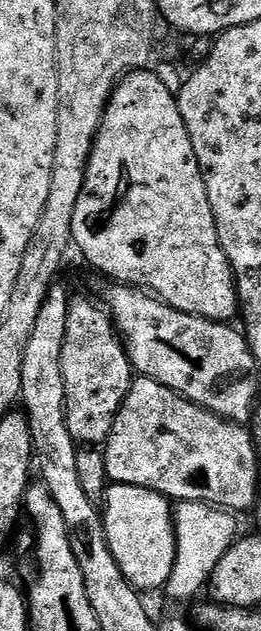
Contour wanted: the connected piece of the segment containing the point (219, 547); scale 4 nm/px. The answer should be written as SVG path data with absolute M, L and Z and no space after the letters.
M180 501L174 506L173 516L177 551L173 571L169 571L165 593L175 601L191 601L202 589L204 592L208 588L217 563L221 563L221 555L225 555L225 551L229 551L229 547L236 541L236 514L206 505L204 501Z

